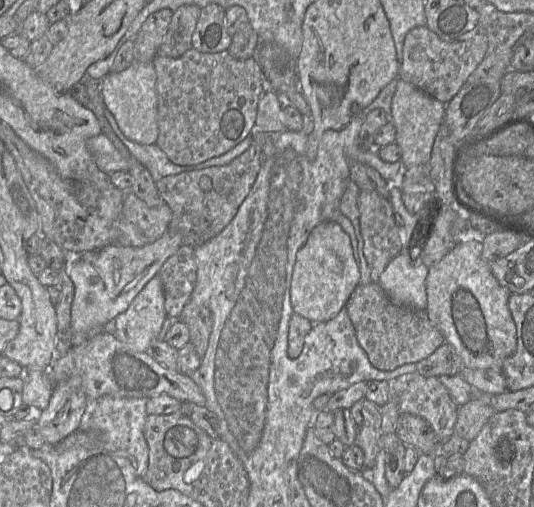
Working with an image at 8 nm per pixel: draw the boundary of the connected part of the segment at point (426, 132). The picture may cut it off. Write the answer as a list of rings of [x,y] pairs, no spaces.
[[[398,78],[391,103],[392,124],[396,129],[395,143],[402,150],[405,169],[430,161],[435,137],[445,118],[445,104],[426,94],[411,83]]]

